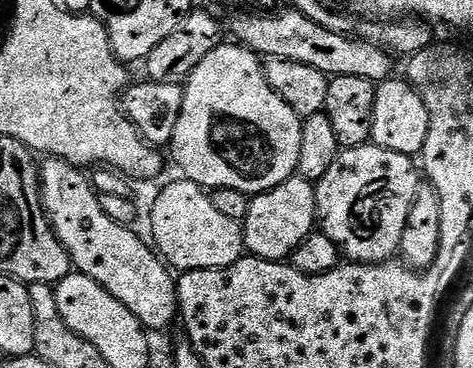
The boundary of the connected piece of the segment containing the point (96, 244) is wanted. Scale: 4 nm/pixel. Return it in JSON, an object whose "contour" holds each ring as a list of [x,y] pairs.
{"contour":[[[48,158],[47,161],[39,167],[40,172],[40,201],[44,204],[44,212],[48,216],[48,221],[52,223],[52,231],[58,236],[58,240],[63,246],[68,249],[68,255],[72,258],[73,267],[79,273],[90,276],[90,280],[94,280],[98,284],[102,284],[102,288],[106,288],[106,292],[110,292],[110,296],[114,296],[114,300],[118,300],[118,304],[126,304],[126,308],[130,308],[130,312],[134,312],[134,316],[144,325],[145,330],[155,332],[155,330],[164,330],[173,321],[178,318],[178,303],[176,300],[176,282],[171,269],[162,261],[159,253],[147,241],[143,242],[138,235],[135,234],[135,229],[118,224],[114,220],[110,220],[110,216],[106,216],[106,212],[102,212],[102,204],[100,203],[100,195],[96,193],[89,175],[85,173],[81,167],[71,166],[66,160],[61,158]]]}

